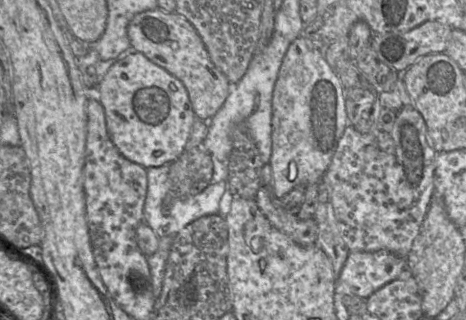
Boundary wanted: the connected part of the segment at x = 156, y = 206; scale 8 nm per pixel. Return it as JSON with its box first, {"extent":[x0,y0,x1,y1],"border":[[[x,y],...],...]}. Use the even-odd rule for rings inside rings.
{"extent":[143,164,227,238],"border":[[[165,164],[159,167],[146,168],[147,194],[143,207],[143,221],[159,238],[163,236],[174,237],[181,229],[202,216],[220,215],[220,200],[227,190],[227,183],[222,180],[219,183],[209,184],[197,195],[185,199],[171,199],[171,196],[168,196],[170,189],[169,166],[170,164]]]}

